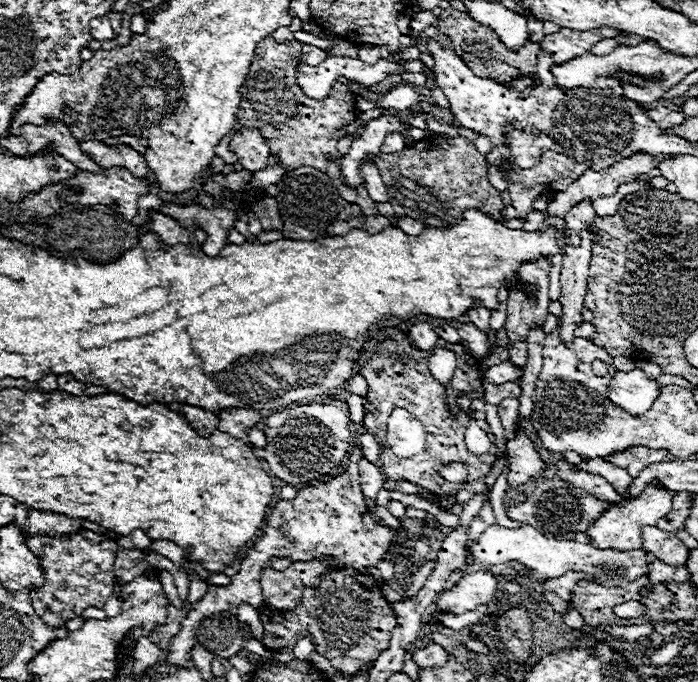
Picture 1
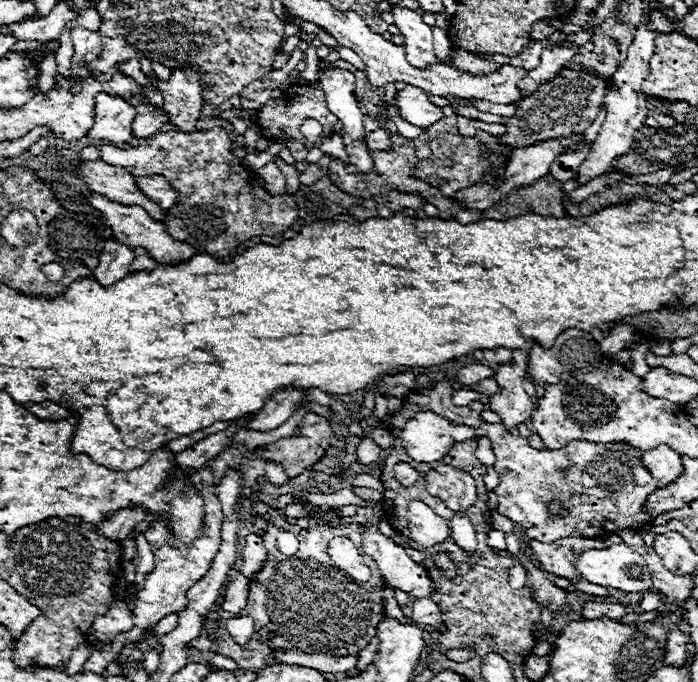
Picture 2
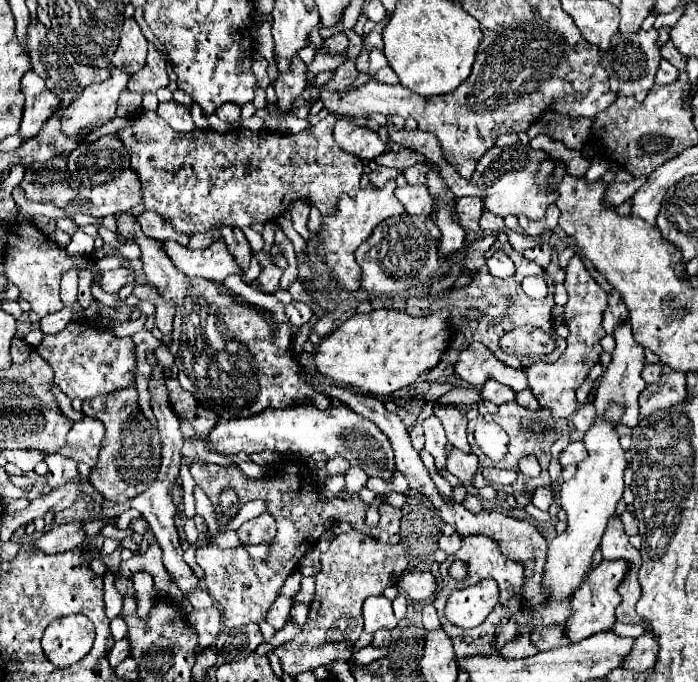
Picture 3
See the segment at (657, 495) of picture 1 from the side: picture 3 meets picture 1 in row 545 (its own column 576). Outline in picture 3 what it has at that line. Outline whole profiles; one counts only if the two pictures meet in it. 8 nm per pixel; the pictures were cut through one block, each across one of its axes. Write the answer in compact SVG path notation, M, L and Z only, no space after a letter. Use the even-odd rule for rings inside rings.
M602 560L598 564L596 570L590 572L590 576L584 580L584 584L580 586L580 590L570 598L570 618L566 622L566 638L570 642L578 642L578 640L584 640L592 634L598 634L598 632L606 632L614 626L616 622L616 616L614 616L614 610L616 606L620 604L620 596L616 592L616 584L620 584L620 580L624 580L624 572L628 570L628 566L620 560Z

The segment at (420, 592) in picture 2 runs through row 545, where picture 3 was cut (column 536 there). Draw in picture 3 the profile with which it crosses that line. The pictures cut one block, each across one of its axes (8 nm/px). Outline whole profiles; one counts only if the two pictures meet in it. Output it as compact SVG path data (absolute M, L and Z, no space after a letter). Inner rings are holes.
M574 256L570 260L570 264L566 266L564 286L568 292L568 302L564 306L564 324L570 330L570 336L566 338L568 346L556 362L534 362L532 366L526 368L528 386L536 394L538 404L544 408L552 408L552 414L556 418L562 418L562 416L568 418L578 408L574 392L586 380L592 366L600 360L600 354L604 352L600 346L600 340L606 336L606 332L602 328L602 318L604 318L604 310L608 306L606 292L588 274L580 256Z

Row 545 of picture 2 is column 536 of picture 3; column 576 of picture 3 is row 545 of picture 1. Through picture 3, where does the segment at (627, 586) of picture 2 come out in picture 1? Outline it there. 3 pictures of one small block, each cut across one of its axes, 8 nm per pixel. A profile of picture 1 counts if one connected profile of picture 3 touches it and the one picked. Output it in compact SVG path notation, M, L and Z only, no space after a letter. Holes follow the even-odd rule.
M524 524L520 528L504 528L504 526L488 526L480 538L466 548L466 560L474 560L474 564L482 566L500 566L508 562L520 562L526 568L538 572L540 576L558 578L566 574L568 570L574 572L588 572L594 574L598 582L604 582L606 586L624 586L628 582L634 582L640 574L646 574L648 562L644 550L630 550L630 552L616 552L616 550L594 550L590 544L580 544L574 540L556 540L540 534L536 528Z

